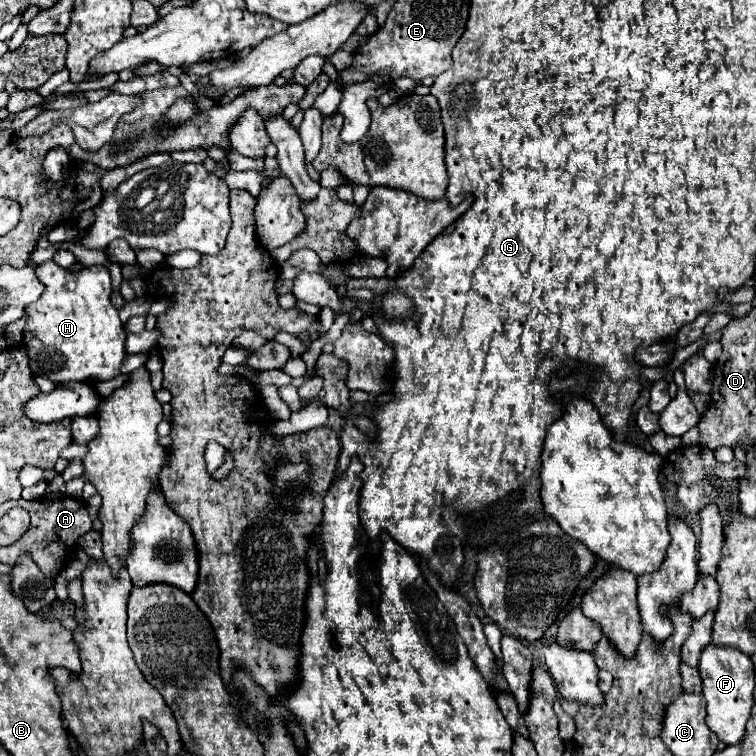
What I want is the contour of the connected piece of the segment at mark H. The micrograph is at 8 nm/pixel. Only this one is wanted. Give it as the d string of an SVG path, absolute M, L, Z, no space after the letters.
M52 260L50 262L44 262L40 266L36 266L36 276L44 282L46 290L42 292L42 296L34 302L34 304L28 304L26 306L26 314L28 314L28 322L26 322L26 328L24 328L24 342L30 346L28 350L28 356L30 356L30 368L36 376L44 376L56 384L66 384L66 382L90 382L90 380L110 380L114 376L120 374L120 368L124 364L124 358L128 356L126 354L126 332L124 332L124 326L118 318L118 310L116 306L110 302L110 294L112 294L112 286L110 286L110 274L108 274L108 268L106 266L88 266L88 268L82 268L80 272L76 274L70 274L66 268L60 268L56 266Z

